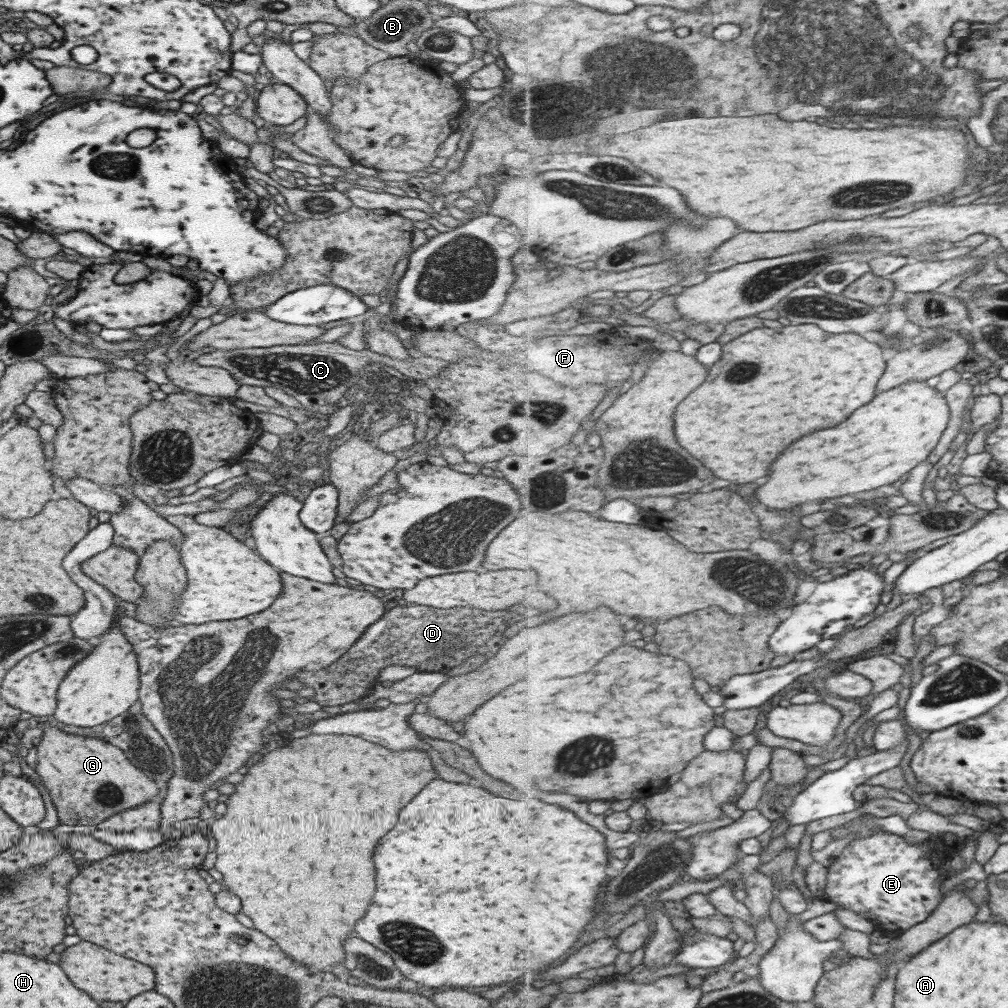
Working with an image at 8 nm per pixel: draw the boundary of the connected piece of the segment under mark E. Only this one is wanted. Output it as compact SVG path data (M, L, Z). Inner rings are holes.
M876 830L865 838L855 838L827 868L827 885L823 898L837 902L842 908L852 910L872 921L875 929L882 928L890 937L899 936L912 927L926 922L943 900L941 899L943 881L939 880L939 872L948 856L959 852L965 843L965 839L960 838L960 844L947 845L943 839L943 834L935 836L932 833L925 840L925 845L915 845L907 842L903 836L882 830Z

